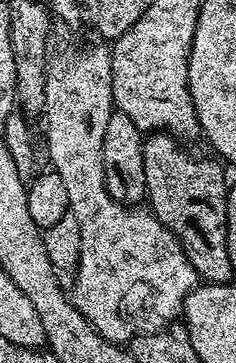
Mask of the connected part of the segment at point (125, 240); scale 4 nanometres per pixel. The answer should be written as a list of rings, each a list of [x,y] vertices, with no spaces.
[[[53,28],[46,43],[47,57],[45,59],[45,107],[42,112],[42,120],[48,128],[48,157],[52,160],[51,168],[62,177],[63,186],[66,187],[69,196],[68,208],[78,219],[78,228],[82,231],[82,251],[80,262],[77,263],[74,276],[76,282],[70,285],[70,300],[76,310],[86,318],[91,325],[101,333],[108,341],[115,345],[123,346],[131,342],[133,337],[139,337],[145,331],[160,331],[171,326],[184,312],[184,301],[188,292],[195,289],[198,278],[194,267],[186,259],[186,251],[181,247],[180,241],[167,229],[151,211],[144,207],[129,207],[118,203],[110,195],[104,178],[104,160],[102,159],[102,139],[106,135],[106,123],[110,123],[110,115],[114,112],[112,104],[112,50],[107,44],[104,45],[83,45],[74,34],[68,29]]]

